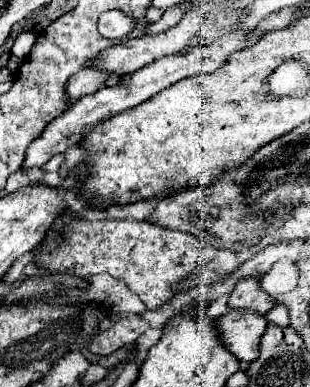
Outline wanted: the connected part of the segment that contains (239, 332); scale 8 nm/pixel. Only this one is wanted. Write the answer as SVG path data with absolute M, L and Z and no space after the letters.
M227 311L223 317L217 319L217 331L225 343L225 347L239 359L251 363L259 355L259 339L267 329L265 315L257 315L257 311Z

